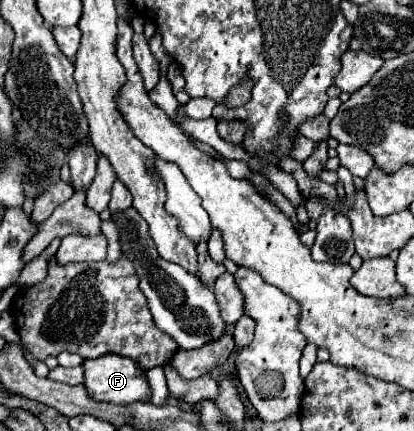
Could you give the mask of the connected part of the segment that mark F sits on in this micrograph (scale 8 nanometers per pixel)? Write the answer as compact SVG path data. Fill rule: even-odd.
M109 354L95 360L85 360L83 366L85 366L85 388L95 400L111 402L111 404L131 404L137 400L145 400L145 402L151 400L151 388L147 376L143 378L143 368L131 358Z

